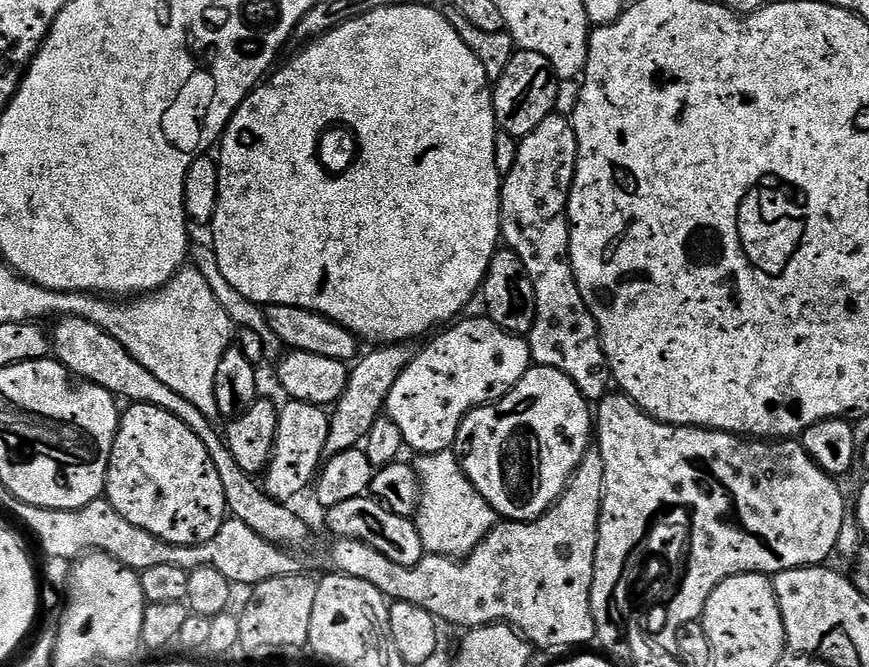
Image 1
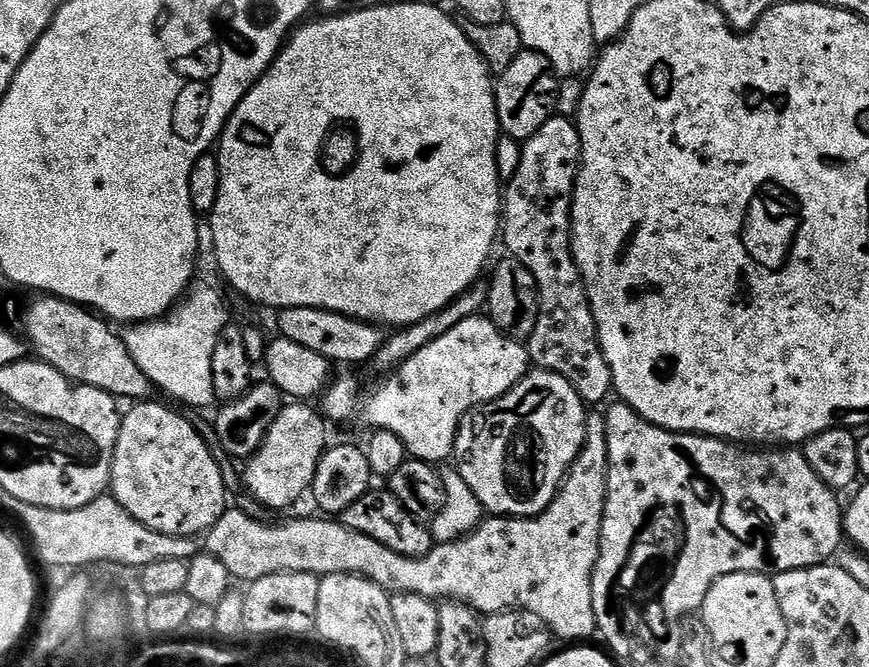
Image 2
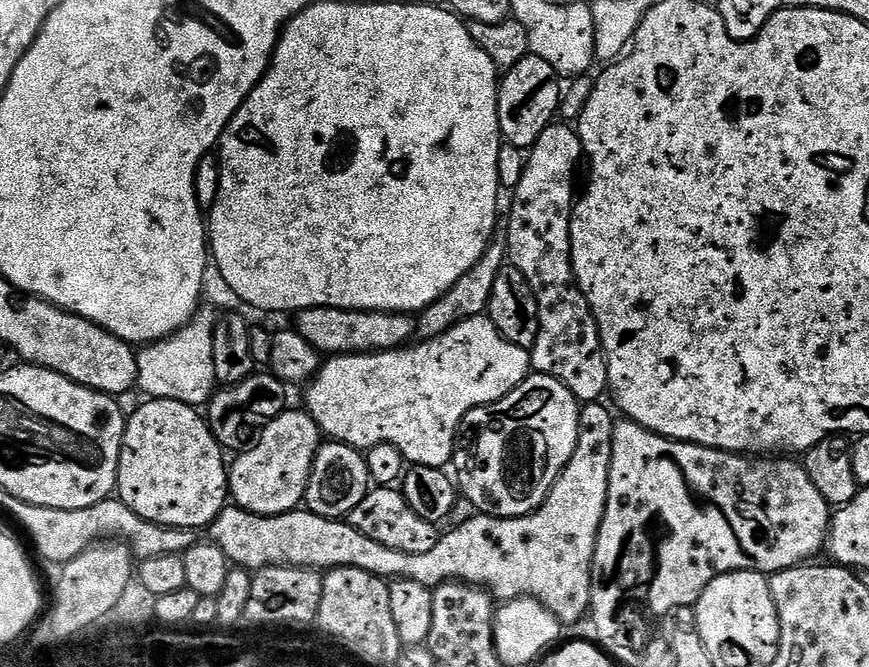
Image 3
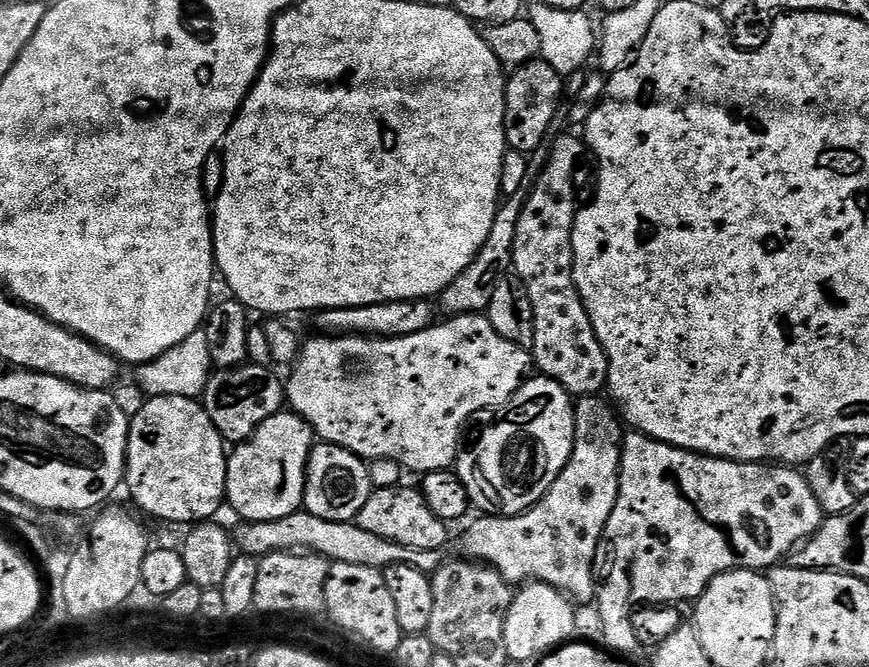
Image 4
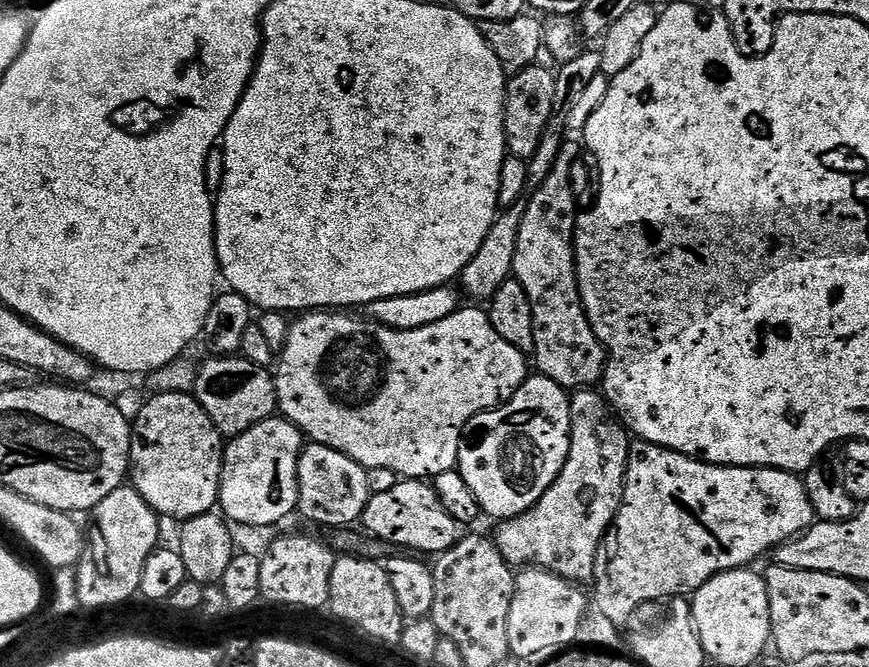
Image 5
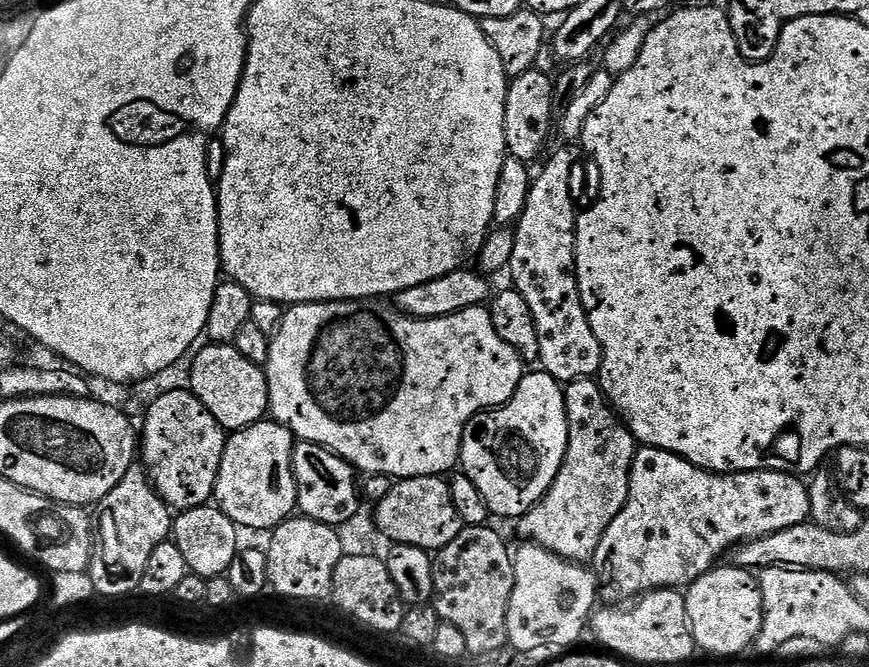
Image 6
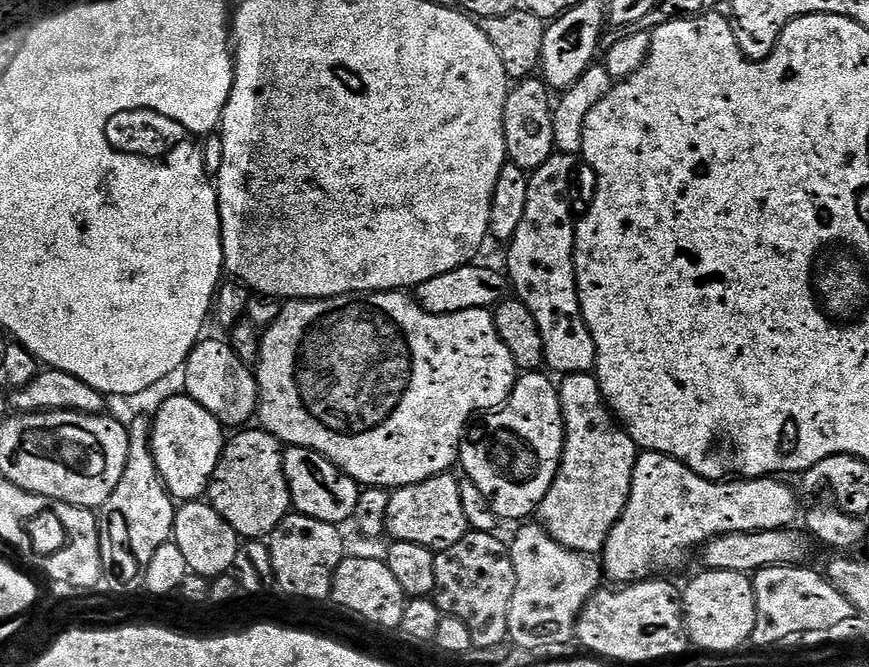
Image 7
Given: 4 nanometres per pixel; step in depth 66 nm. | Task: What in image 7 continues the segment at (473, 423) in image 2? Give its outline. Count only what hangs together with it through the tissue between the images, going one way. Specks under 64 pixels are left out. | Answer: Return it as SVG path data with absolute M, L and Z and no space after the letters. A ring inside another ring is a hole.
M543 371L523 373L523 375L521 375L519 379L517 379L516 385L514 386L514 390L510 394L510 398L508 399L507 404L505 404L503 408L497 408L487 414L481 415L479 418L473 419L471 423L469 423L468 427L465 428L464 437L460 440L460 455L458 457L458 464L459 464L459 467L461 466L464 467L463 475L467 477L467 479L472 480L474 482L474 486L478 486L478 490L482 490L482 494L486 494L486 498L490 502L490 506L494 510L494 514L501 521L520 520L520 519L521 519L520 521L523 521L525 518L528 518L528 517L523 518L523 516L528 516L531 514L531 512L533 515L533 513L535 513L537 509L539 509L540 503L542 502L542 498L550 490L550 486L552 485L552 483L554 482L554 478L556 477L556 472L560 469L560 456L564 452L564 416L560 413L560 394L559 394L557 385L555 383L551 384L551 382L548 381L547 378L544 377L544 375L545 373Z

